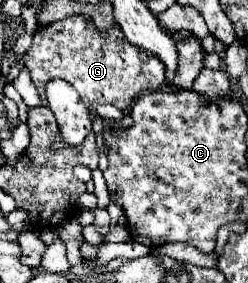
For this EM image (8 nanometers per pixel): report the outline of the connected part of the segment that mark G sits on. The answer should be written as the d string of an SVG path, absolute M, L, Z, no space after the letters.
M70 16L38 28L32 40L32 48L24 54L24 64L28 66L32 82L40 92L42 106L46 106L44 88L54 78L70 82L88 110L94 110L100 104L126 108L138 94L156 90L165 83L165 66L158 64L158 58L150 58L150 54L134 50L118 26L106 34L100 34L94 24L86 22L82 16Z

